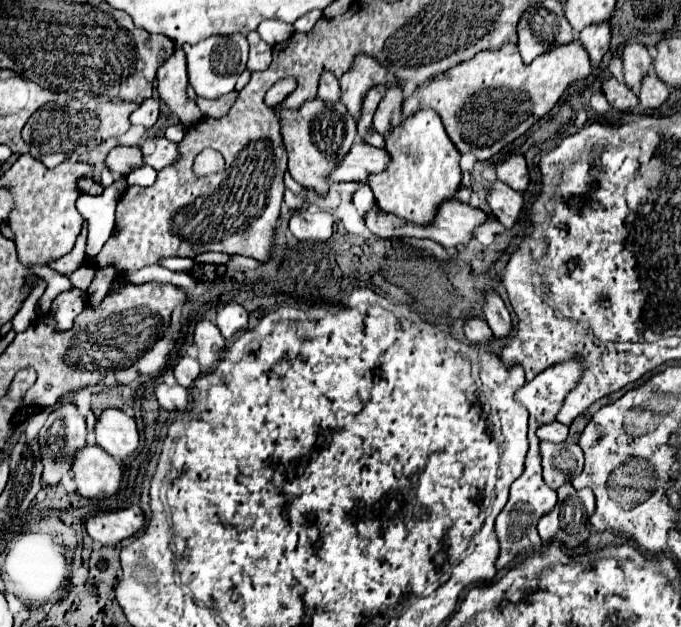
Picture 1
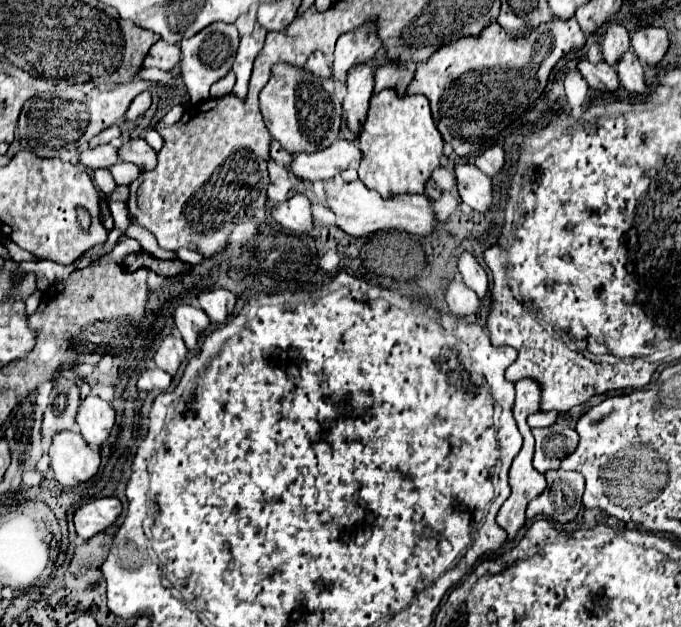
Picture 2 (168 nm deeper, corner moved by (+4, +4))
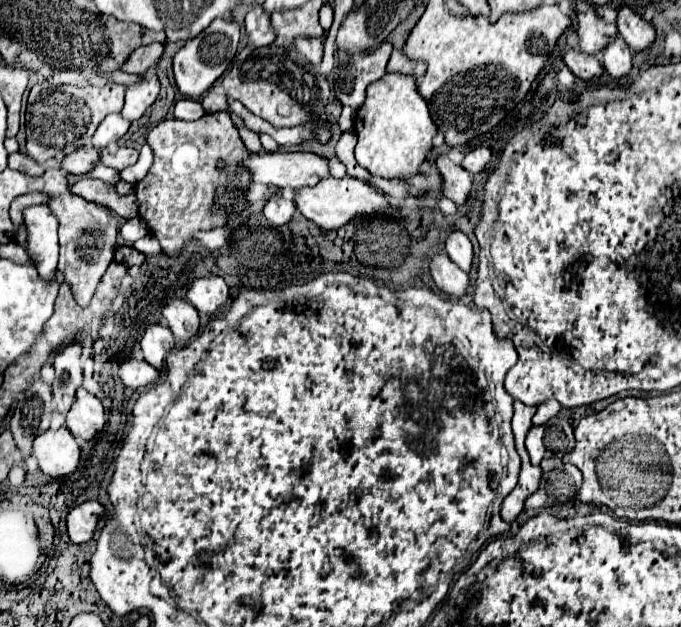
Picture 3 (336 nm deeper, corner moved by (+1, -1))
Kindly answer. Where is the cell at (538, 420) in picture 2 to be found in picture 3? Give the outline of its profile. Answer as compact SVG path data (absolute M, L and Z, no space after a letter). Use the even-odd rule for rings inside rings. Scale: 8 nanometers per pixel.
M548 399L548 401L538 405L538 411L536 411L532 421L534 421L534 425L544 425L548 419L556 417L558 411L560 411L560 403L556 399Z

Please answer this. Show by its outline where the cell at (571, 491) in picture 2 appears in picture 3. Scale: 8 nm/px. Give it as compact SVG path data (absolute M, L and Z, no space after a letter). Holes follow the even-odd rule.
M558 457L542 459L540 467L542 467L540 487L526 499L526 509L546 509L560 517L576 515L578 513L578 489L582 483L582 475L580 475L578 467L574 467L570 463L562 463L562 459L558 459Z

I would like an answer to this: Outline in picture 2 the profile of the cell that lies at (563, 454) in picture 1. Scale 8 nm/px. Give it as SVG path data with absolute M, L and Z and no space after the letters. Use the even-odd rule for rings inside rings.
M553 424L549 428L535 428L535 456L533 466L545 474L547 470L561 468L561 460L577 450L579 436L573 428Z

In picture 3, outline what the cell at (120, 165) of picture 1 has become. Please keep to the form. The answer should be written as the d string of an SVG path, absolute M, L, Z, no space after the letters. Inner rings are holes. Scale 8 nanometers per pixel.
M84 145L62 159L62 169L72 175L86 175L98 161L98 151L92 145Z

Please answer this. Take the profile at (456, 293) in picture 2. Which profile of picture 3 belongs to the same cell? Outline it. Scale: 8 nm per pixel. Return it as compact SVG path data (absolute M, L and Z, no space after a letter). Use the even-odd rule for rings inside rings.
M436 253L430 259L430 273L432 273L432 279L438 285L438 289L444 291L446 295L460 299L466 293L468 273L458 269L458 265L454 265L454 261L450 261L450 257L446 257L446 253Z

